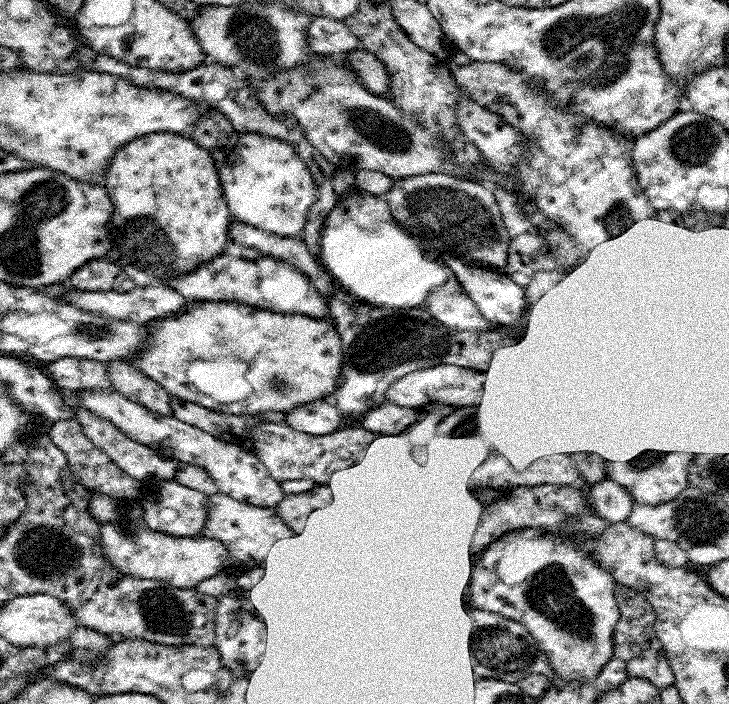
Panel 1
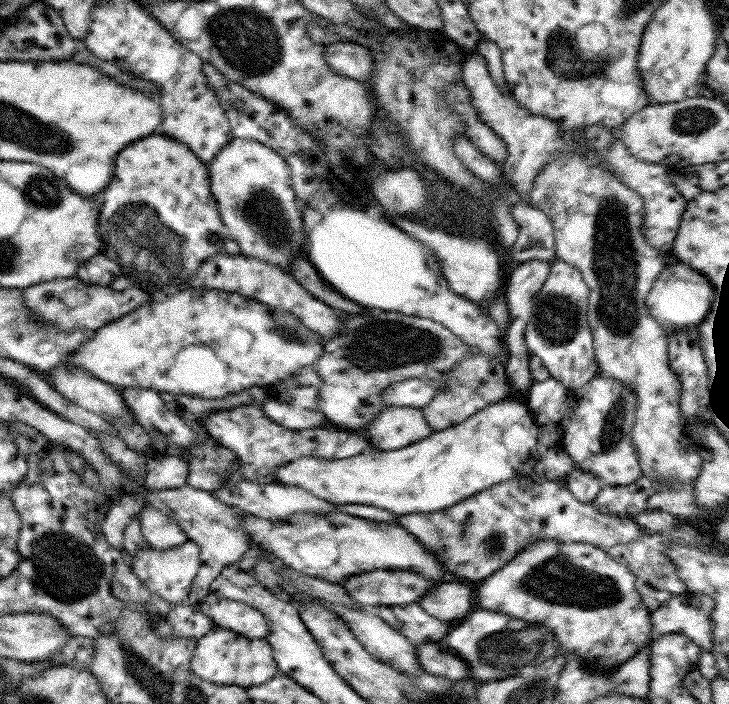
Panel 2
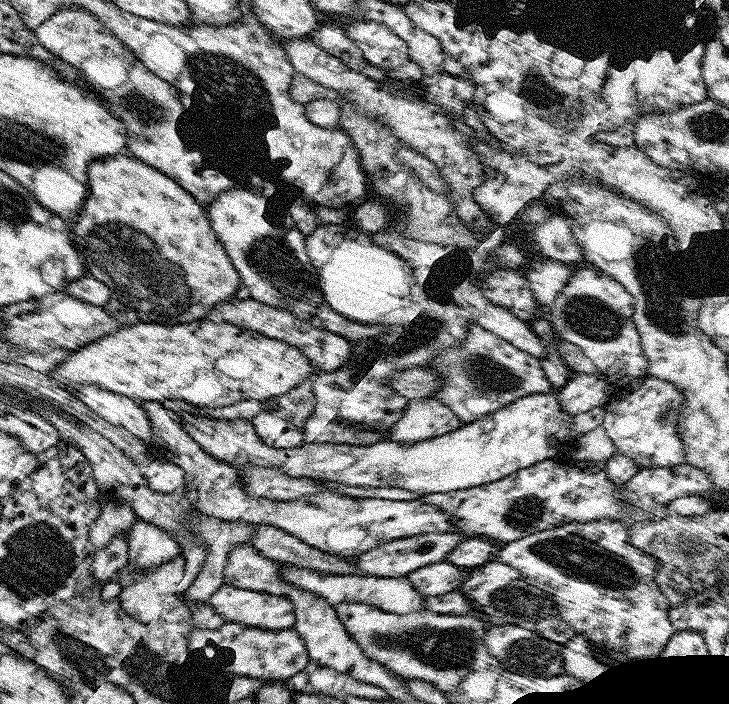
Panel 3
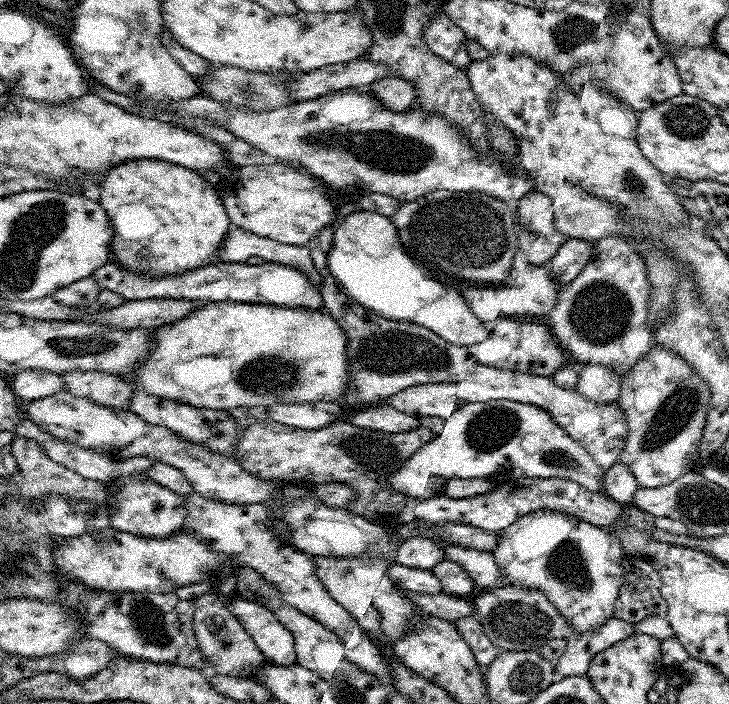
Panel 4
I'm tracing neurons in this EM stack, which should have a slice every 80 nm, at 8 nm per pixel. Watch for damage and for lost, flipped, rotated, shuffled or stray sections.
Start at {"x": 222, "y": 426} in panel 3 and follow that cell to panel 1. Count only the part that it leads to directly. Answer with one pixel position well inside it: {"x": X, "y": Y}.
{"x": 291, "y": 456}

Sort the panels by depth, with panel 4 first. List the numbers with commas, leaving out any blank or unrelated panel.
4, 1, 2, 3

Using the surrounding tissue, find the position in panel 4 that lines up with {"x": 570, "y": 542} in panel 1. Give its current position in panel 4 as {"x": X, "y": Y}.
{"x": 577, "y": 523}

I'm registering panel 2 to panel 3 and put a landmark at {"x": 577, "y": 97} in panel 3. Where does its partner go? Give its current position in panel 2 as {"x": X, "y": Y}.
{"x": 601, "y": 70}

